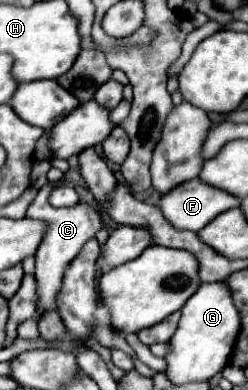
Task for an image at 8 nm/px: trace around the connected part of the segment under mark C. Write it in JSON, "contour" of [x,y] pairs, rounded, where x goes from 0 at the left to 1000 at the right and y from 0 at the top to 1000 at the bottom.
{"contour":[[[177,474],[161,482],[153,503],[113,528],[113,544],[105,544],[105,559],[153,559],[153,564],[185,569],[185,600],[177,600],[169,621],[153,626],[153,641],[145,641],[153,662],[145,662],[145,697],[137,697],[145,728],[153,728],[153,800],[226,790],[226,754],[234,754],[242,728],[250,728],[258,687],[323,646],[323,636],[411,585],[403,549],[363,523],[315,518],[315,528],[290,528],[290,533],[202,528],[194,503],[210,485],[214,477],[206,474]]]}

